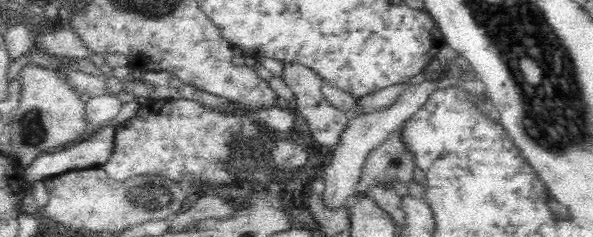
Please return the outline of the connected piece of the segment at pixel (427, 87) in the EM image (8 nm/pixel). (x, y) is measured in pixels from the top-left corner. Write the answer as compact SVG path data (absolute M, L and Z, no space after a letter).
M431 79L419 84L412 85L406 92L400 94L400 98L396 102L382 110L382 112L372 112L372 114L361 114L357 117L350 117L348 126L344 128L342 136L340 136L340 144L333 149L333 158L330 164L326 167L324 174L324 190L321 194L326 208L334 210L340 206L347 205L355 192L355 184L360 180L364 163L367 156L376 150L380 144L384 144L391 132L401 128L407 120L427 104L427 100L431 94L435 94L435 89L438 82Z

